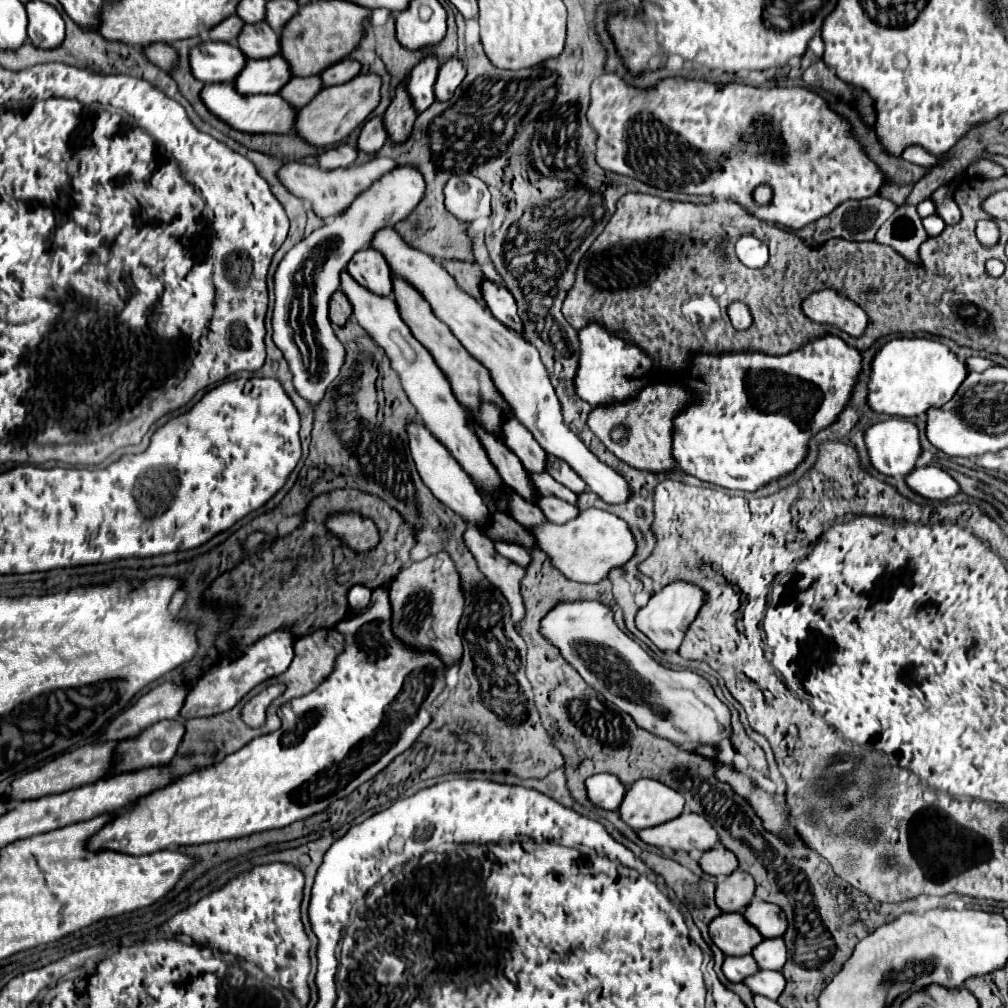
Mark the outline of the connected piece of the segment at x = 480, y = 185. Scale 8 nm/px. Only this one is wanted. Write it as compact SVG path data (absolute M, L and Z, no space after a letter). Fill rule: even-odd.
M455 174L445 184L445 206L461 222L489 216L491 194L483 180L473 174Z

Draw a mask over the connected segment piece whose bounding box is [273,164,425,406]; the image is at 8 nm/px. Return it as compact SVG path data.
M413 164L395 166L393 172L381 176L363 194L355 198L351 208L333 222L315 230L311 236L295 244L281 260L275 274L275 310L273 310L273 342L281 348L289 362L297 392L313 406L323 398L327 386L337 378L343 364L343 344L337 340L329 320L329 300L339 290L339 272L349 258L363 250L373 234L383 226L395 226L409 216L425 196L425 180Z

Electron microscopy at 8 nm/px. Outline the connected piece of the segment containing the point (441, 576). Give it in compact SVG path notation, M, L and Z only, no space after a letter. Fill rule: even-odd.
M447 552L433 554L421 562L413 562L401 570L395 582L389 586L389 600L393 606L393 632L405 642L421 650L433 650L441 660L451 666L453 660L461 658L463 646L457 632L465 598L461 592L461 576L455 568L453 558ZM437 622L437 634L435 634Z

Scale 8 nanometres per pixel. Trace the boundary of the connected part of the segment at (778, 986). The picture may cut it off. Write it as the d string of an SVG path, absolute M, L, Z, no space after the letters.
M759 970L757 974L749 976L745 984L751 988L753 994L761 994L771 1000L777 1000L785 988L785 976L781 976L781 972Z

